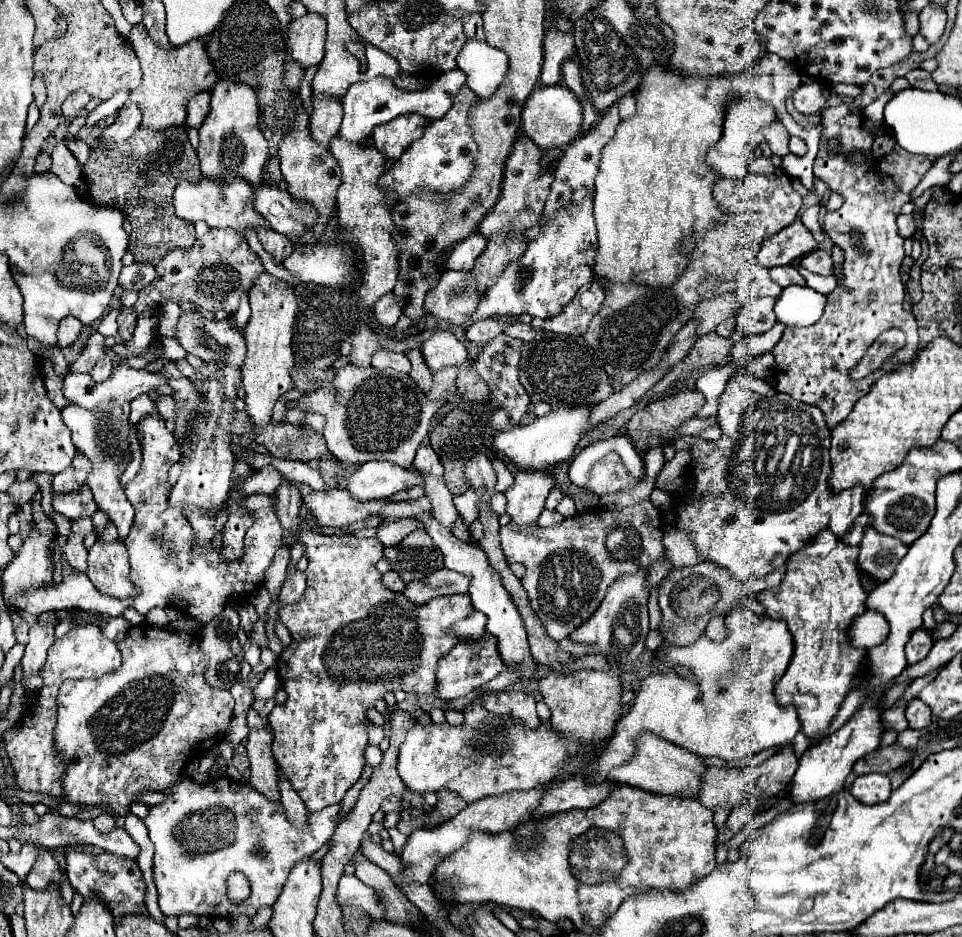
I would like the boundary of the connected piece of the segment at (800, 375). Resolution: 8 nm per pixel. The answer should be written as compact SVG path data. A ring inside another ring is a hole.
M840 104L832 110L822 110L820 126L822 126L820 152L814 162L814 176L824 180L832 192L836 192L844 198L844 204L836 212L828 212L824 218L826 234L832 238L834 244L838 244L844 250L844 256L846 256L844 258L844 280L836 286L836 290L832 294L826 296L824 316L814 326L808 326L808 328L786 328L780 342L774 346L772 352L776 358L776 364L774 364L776 390L790 394L792 398L796 398L804 404L818 406L826 416L828 428L834 428L838 422L842 422L850 414L856 400L868 392L868 388L876 382L876 378L880 378L882 374L892 370L892 366L896 366L896 362L898 364L910 362L918 350L918 324L914 320L914 314L906 312L902 308L904 284L900 278L900 264L904 258L904 238L898 234L896 218L898 218L904 202L908 202L906 194L910 194L916 188L916 184L924 178L924 172L928 172L928 168L932 168L932 160L928 156L918 156L918 154L904 152L902 148L894 148L896 142L892 140L892 136L888 132L884 132L884 128L864 132L862 130L862 112L854 104ZM830 140L838 142L838 152L828 150ZM852 148L860 148L866 154L868 164L864 164L860 168L850 166L846 156L850 154ZM888 328L900 328L906 334L906 346L900 348L898 352L894 352L894 356L884 360L884 364L878 370L874 370L872 374L868 374L866 378L850 380L848 370L854 368L854 364L866 354L868 346L880 336L880 332L884 332Z

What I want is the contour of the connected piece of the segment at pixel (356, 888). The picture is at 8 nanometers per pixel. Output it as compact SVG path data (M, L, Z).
M342 876L340 878L336 897L340 906L362 908L364 914L368 914L370 918L382 920L382 916L384 916L384 908L378 900L378 894L364 882L360 882L356 876Z

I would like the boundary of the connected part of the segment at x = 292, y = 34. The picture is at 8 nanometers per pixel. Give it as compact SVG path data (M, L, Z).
M308 12L292 20L288 30L288 48L292 50L292 58L300 62L304 68L320 64L324 56L324 42L326 42L324 16Z

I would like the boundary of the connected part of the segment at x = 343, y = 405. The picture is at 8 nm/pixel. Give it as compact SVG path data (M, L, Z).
M348 364L336 372L332 388L336 388L336 392L324 392L324 388L320 388L310 396L302 396L300 402L312 412L326 416L324 438L328 450L340 462L354 466L368 460L388 460L398 466L412 464L418 446L430 432L428 422L444 400L456 392L452 386L442 400L428 400L426 394L412 384L408 374L376 370L372 366L356 368L354 364Z

